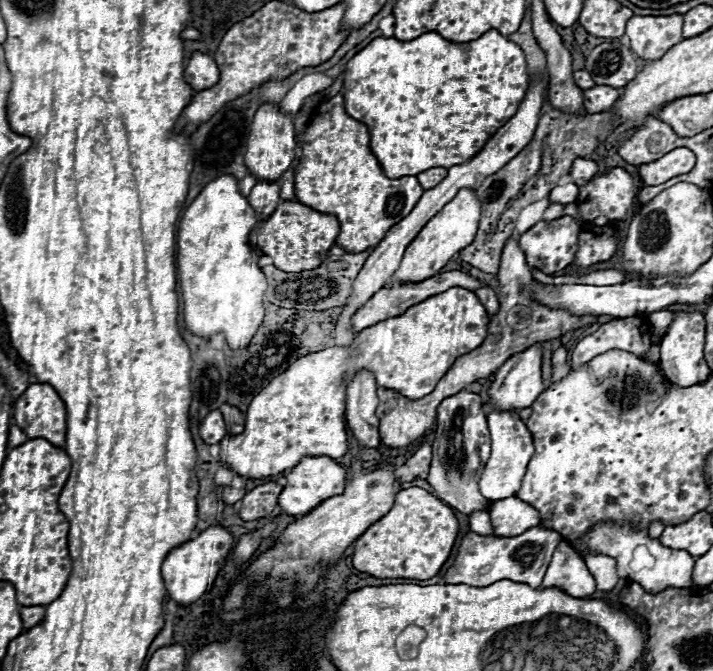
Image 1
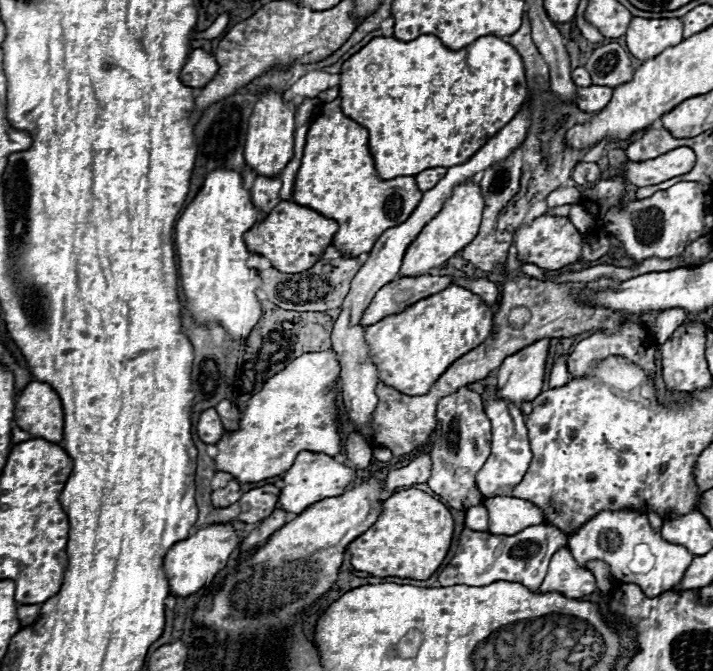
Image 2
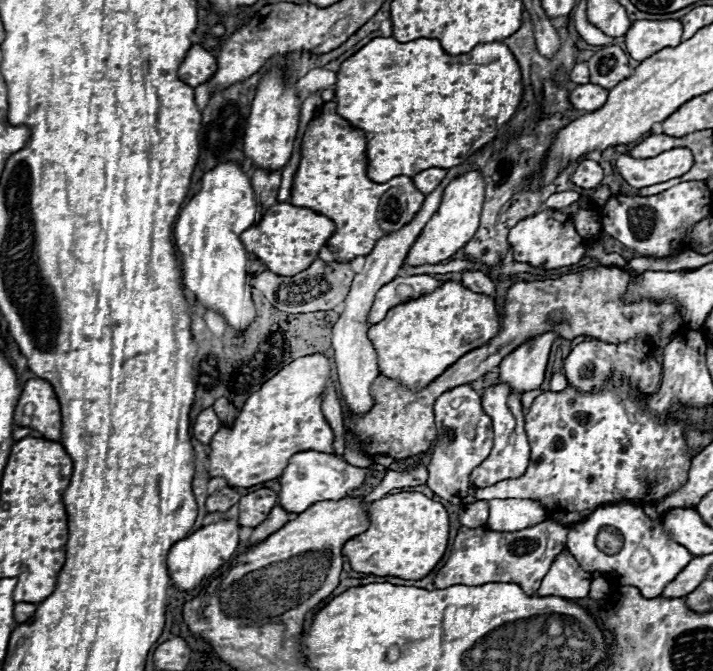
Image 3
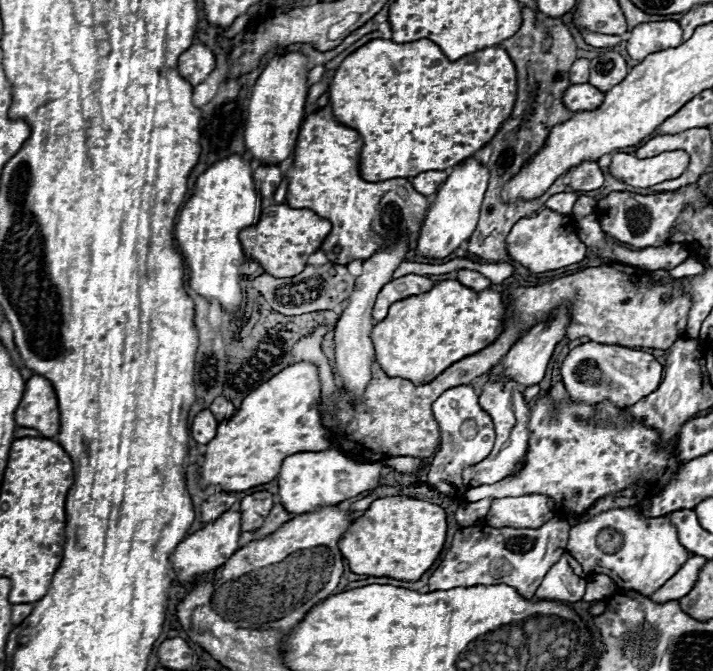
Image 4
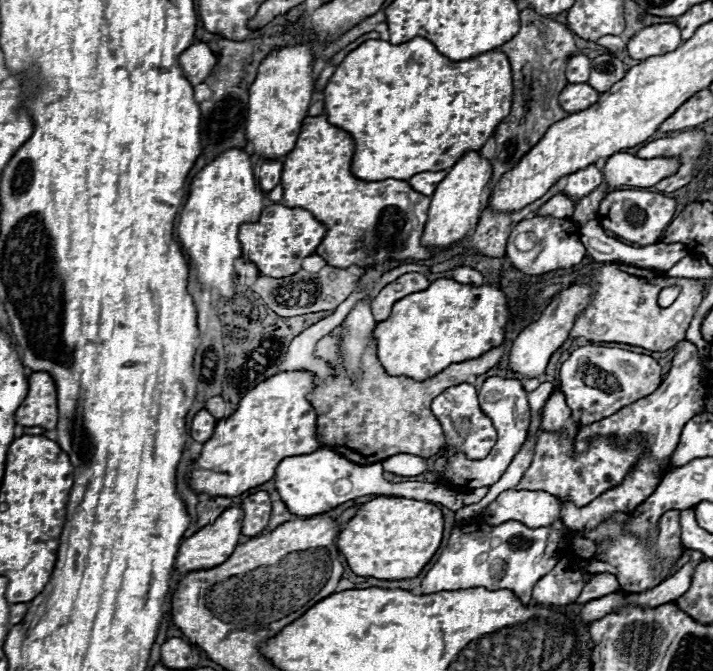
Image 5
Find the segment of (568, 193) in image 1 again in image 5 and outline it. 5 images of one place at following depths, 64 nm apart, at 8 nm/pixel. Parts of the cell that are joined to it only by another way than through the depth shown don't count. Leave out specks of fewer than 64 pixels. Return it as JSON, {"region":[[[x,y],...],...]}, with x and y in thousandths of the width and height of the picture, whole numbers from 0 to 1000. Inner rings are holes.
{"region":[[[780,289],[755,313],[755,319],[777,319],[780,325],[799,325],[802,313],[805,313],[805,298],[797,295],[794,289]]]}

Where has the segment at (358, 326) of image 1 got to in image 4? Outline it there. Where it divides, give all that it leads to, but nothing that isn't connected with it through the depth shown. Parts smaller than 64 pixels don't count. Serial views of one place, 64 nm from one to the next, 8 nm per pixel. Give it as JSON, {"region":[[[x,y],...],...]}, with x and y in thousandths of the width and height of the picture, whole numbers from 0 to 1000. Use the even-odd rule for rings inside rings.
{"region":[[[572,408],[572,411],[564,411],[564,414],[555,414],[550,420],[544,420],[530,444],[527,444],[527,453],[525,453],[525,462],[522,462],[522,474],[525,480],[533,480],[536,474],[541,474],[541,462],[558,450],[558,447],[567,447],[567,444],[575,444],[575,441],[586,441],[586,438],[595,438],[600,435],[603,429],[609,426],[609,420],[597,411],[583,411],[583,408]]]}

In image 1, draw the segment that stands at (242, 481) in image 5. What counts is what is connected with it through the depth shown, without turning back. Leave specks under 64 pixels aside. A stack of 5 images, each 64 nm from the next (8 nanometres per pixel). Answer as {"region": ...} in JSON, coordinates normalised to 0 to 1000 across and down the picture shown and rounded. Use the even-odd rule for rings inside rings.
{"region":[[[640,426],[609,444],[600,444],[597,450],[575,456],[564,471],[544,474],[508,492],[491,516],[463,516],[449,525],[438,525],[418,534],[398,557],[387,560],[365,587],[356,590],[345,614],[342,644],[334,650],[318,648],[309,659],[309,686],[323,692],[323,697],[342,712],[367,712],[412,697],[426,680],[480,683],[488,674],[488,650],[482,635],[485,575],[499,560],[499,554],[519,551],[533,578],[555,581],[575,596],[595,593],[612,578],[617,563],[634,548],[642,531],[656,528],[679,510],[684,498],[684,480],[687,474],[679,456],[670,450],[670,441],[659,432]]]}

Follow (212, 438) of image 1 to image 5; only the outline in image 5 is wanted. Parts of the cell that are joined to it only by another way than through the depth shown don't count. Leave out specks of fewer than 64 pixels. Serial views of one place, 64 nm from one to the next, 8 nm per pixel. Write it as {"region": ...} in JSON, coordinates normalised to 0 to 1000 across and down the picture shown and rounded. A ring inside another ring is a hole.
{"region":[[[281,611],[269,626],[266,647],[275,659],[289,659],[297,653],[300,638],[303,638],[303,623],[292,611]]]}

